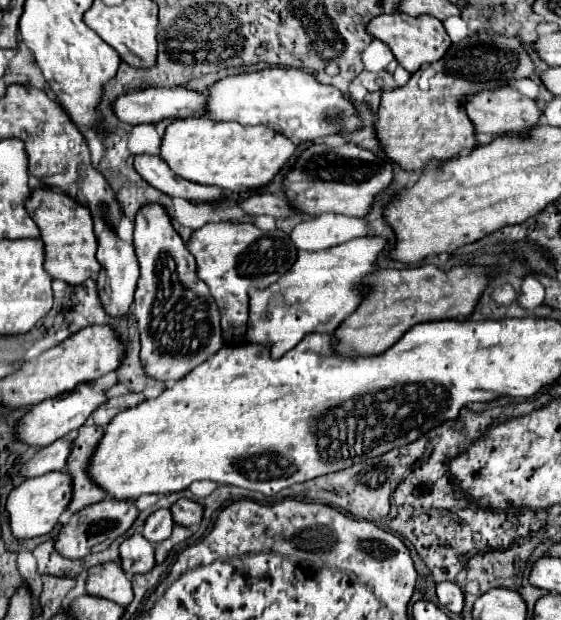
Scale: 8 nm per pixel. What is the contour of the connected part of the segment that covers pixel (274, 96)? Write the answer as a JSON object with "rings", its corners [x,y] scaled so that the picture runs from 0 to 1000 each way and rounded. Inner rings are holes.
{"rings":[[[467,110],[456,116],[403,123],[371,142],[371,187],[421,194],[431,203],[481,203],[520,229],[567,226],[585,216],[627,216],[642,206],[631,165],[602,142],[567,132],[538,110]]]}

